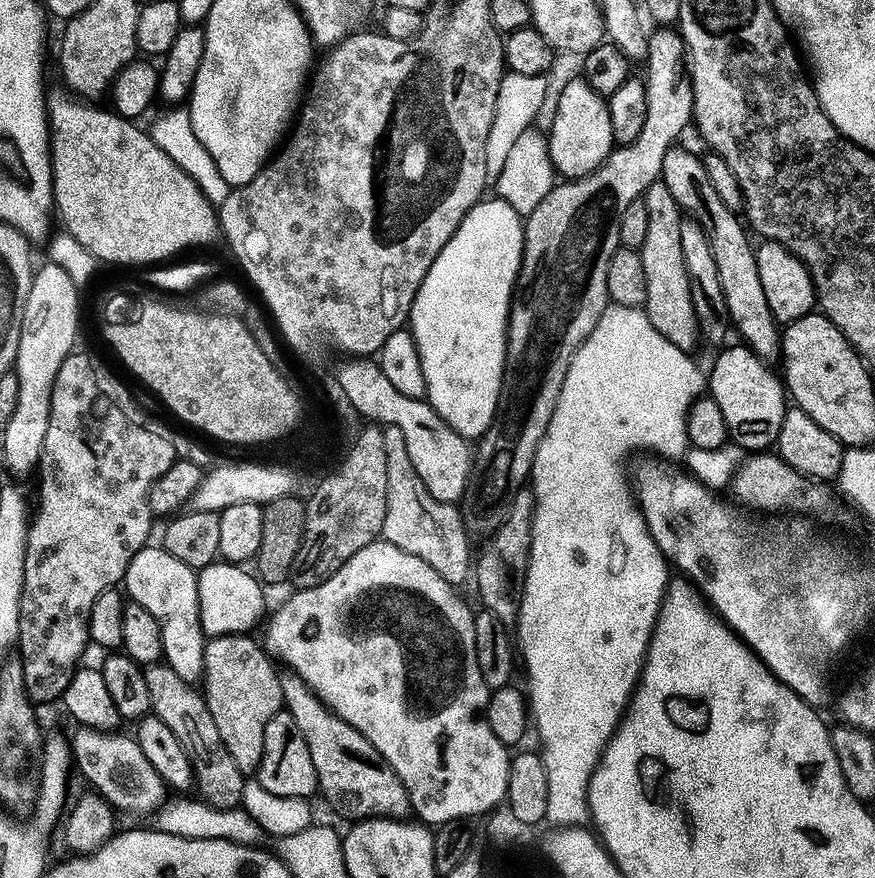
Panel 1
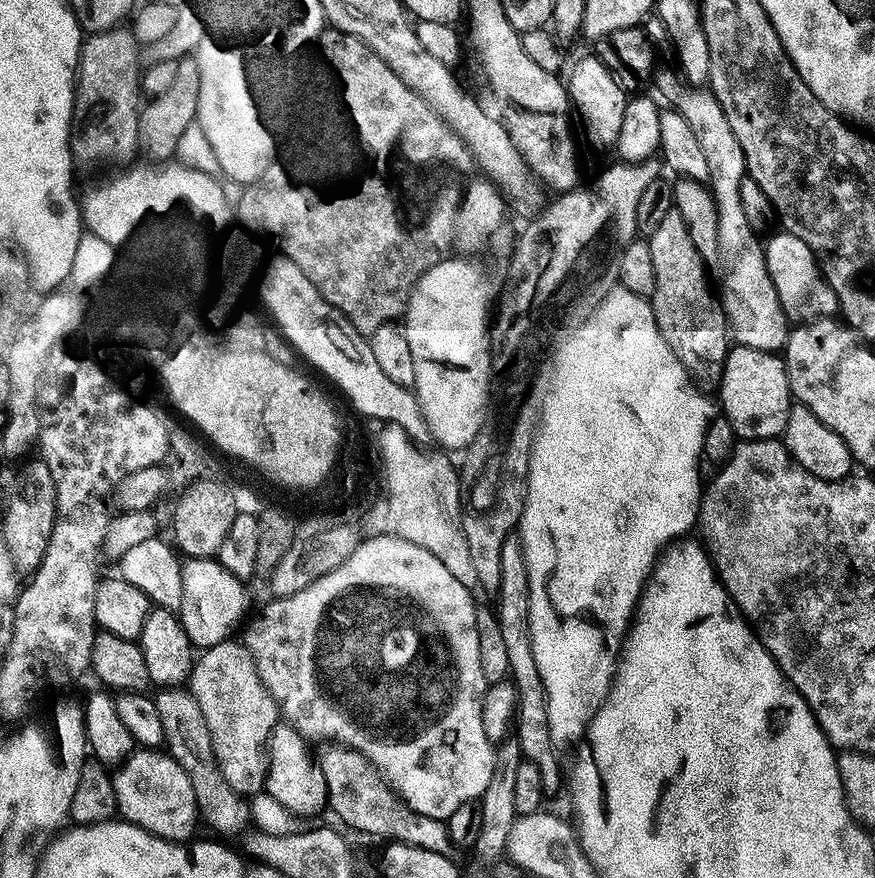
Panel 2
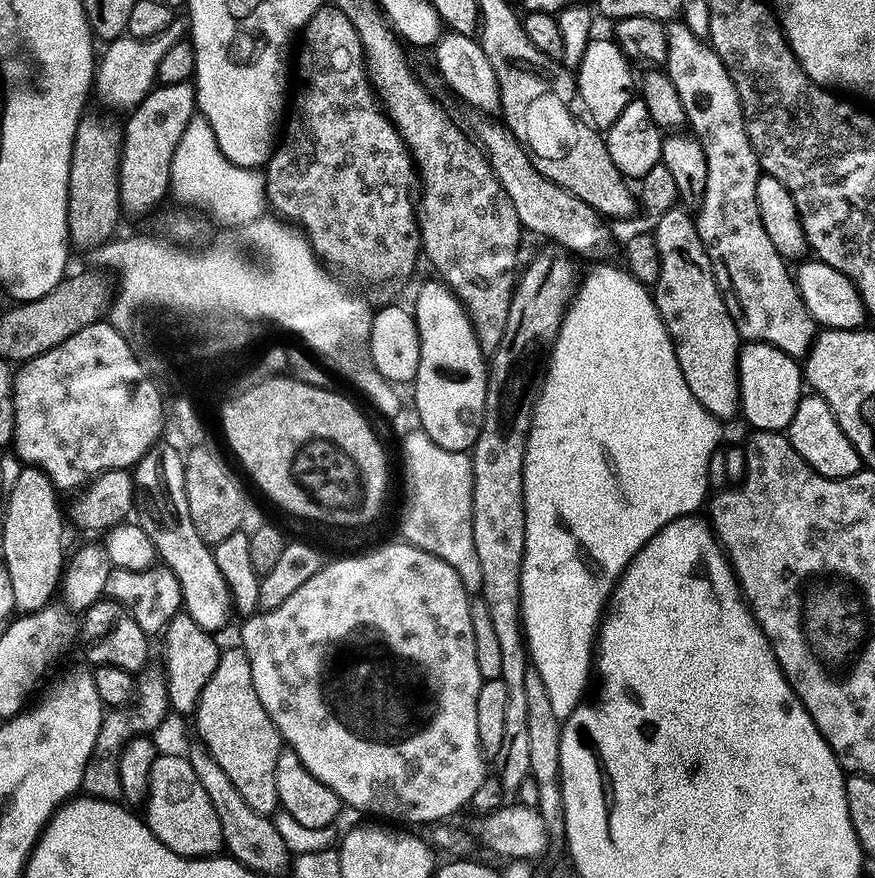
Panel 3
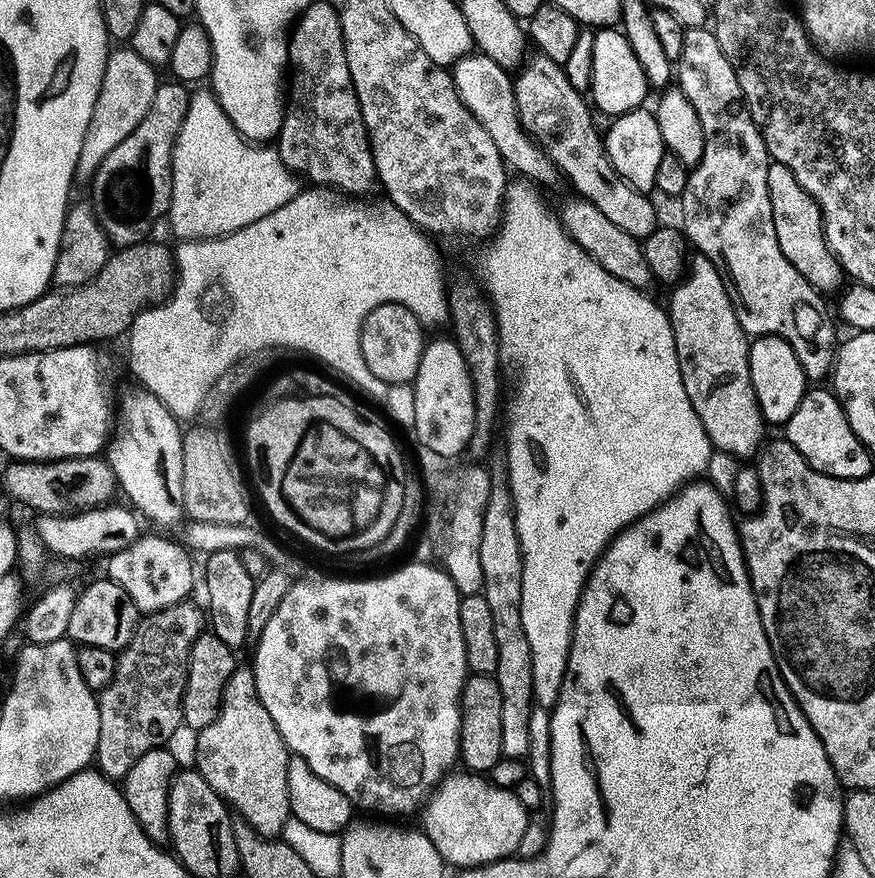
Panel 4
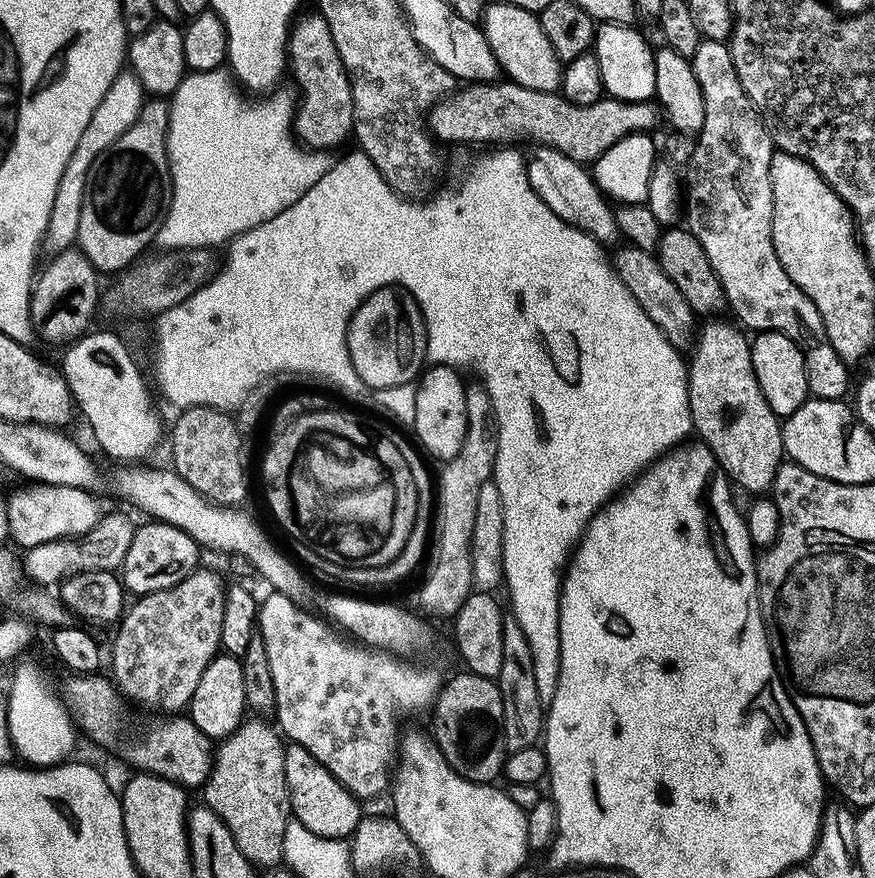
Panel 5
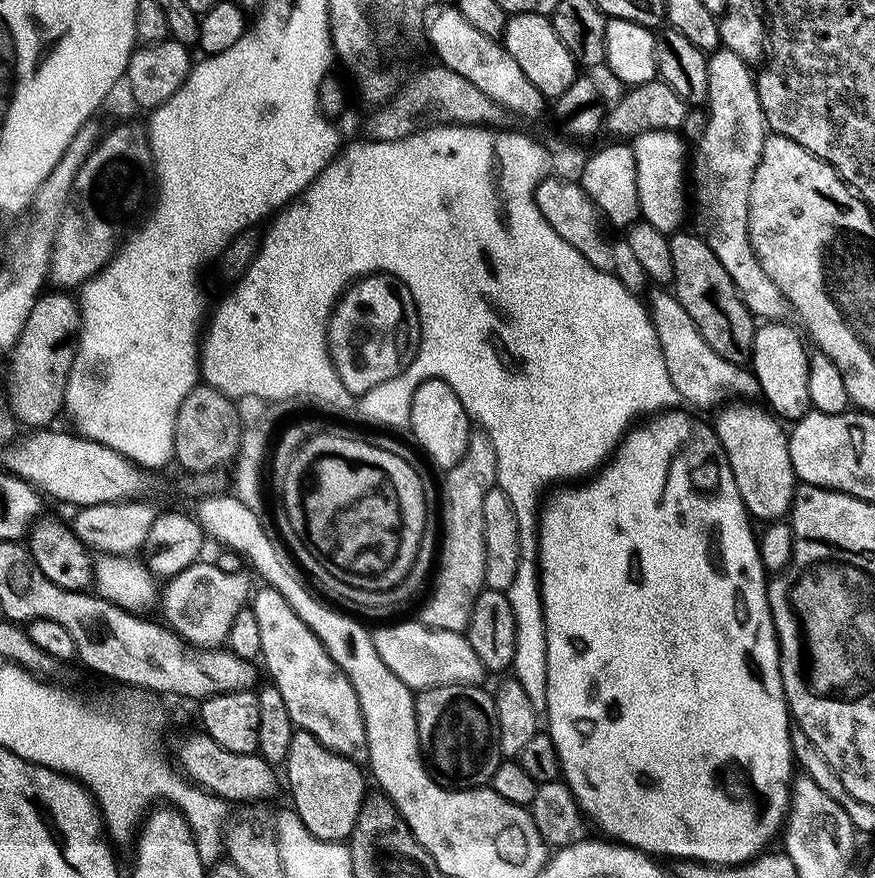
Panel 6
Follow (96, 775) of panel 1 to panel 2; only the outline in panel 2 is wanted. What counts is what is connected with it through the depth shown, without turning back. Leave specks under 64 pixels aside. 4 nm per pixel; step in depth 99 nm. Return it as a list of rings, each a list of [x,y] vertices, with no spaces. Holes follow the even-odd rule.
[[[137,747],[124,760],[124,763],[111,773],[111,778],[116,811],[128,823],[136,824],[142,830],[163,840],[188,842],[197,835],[195,834],[196,824],[201,823],[201,818],[198,802],[194,798],[194,786],[190,786],[190,774],[186,774],[186,770],[182,770],[182,766],[178,766],[176,759],[168,755],[167,751]]]

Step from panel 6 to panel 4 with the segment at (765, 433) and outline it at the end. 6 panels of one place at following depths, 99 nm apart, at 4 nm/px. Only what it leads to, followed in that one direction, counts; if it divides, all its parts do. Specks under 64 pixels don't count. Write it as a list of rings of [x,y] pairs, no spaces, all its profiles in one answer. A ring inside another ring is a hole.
[[[699,254],[693,257],[693,260],[691,257],[687,261],[684,279],[671,289],[672,297],[669,298],[668,304],[666,303],[678,354],[678,370],[682,374],[682,386],[686,386],[686,398],[690,398],[690,406],[694,406],[694,414],[698,414],[698,422],[702,422],[717,453],[755,457],[766,440],[766,421],[754,394],[754,382],[750,382],[750,337],[742,330],[738,314],[734,314],[730,294],[726,294],[726,286],[722,286],[722,278],[718,278],[714,262]]]

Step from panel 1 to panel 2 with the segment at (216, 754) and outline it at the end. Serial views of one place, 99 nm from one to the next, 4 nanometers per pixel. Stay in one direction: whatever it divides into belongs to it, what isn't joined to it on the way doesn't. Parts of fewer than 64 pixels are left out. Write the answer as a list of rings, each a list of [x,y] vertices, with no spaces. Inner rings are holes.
[[[184,686],[160,688],[157,693],[154,699],[158,706],[158,718],[162,718],[166,751],[176,759],[178,766],[182,766],[182,770],[186,770],[186,774],[190,774],[190,786],[194,786],[194,798],[198,802],[201,821],[205,825],[210,824],[224,836],[236,838],[249,831],[252,824],[249,801],[235,792],[230,782],[226,782],[210,742],[206,718],[202,718],[202,710],[198,710],[196,699]]]

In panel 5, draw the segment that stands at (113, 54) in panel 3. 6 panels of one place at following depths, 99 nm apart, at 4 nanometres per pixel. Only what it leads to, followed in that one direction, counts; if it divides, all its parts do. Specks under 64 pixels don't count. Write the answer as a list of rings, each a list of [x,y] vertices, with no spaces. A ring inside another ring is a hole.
[[[121,70],[110,82],[110,90],[106,90],[106,95],[102,97],[102,102],[98,102],[98,107],[94,114],[90,114],[90,122],[86,122],[86,130],[82,130],[82,138],[78,138],[78,146],[74,146],[74,154],[70,154],[70,162],[66,162],[66,170],[62,170],[62,178],[58,178],[58,191],[54,194],[54,206],[50,206],[50,222],[48,223],[47,235],[51,236],[68,236],[74,238],[78,234],[78,218],[82,218],[82,198],[86,194],[86,182],[90,174],[90,166],[98,162],[98,158],[138,118],[142,110],[146,93],[144,84],[139,76],[131,70]]]

